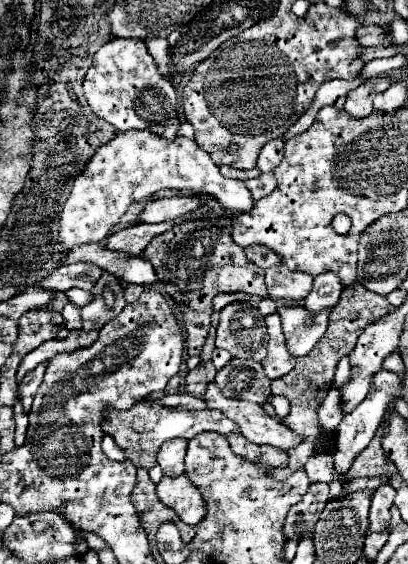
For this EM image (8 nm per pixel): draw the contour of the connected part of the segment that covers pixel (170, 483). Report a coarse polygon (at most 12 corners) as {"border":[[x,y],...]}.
{"border":[[186,475],[162,477],[158,497],[188,525],[206,515],[202,493]]}

